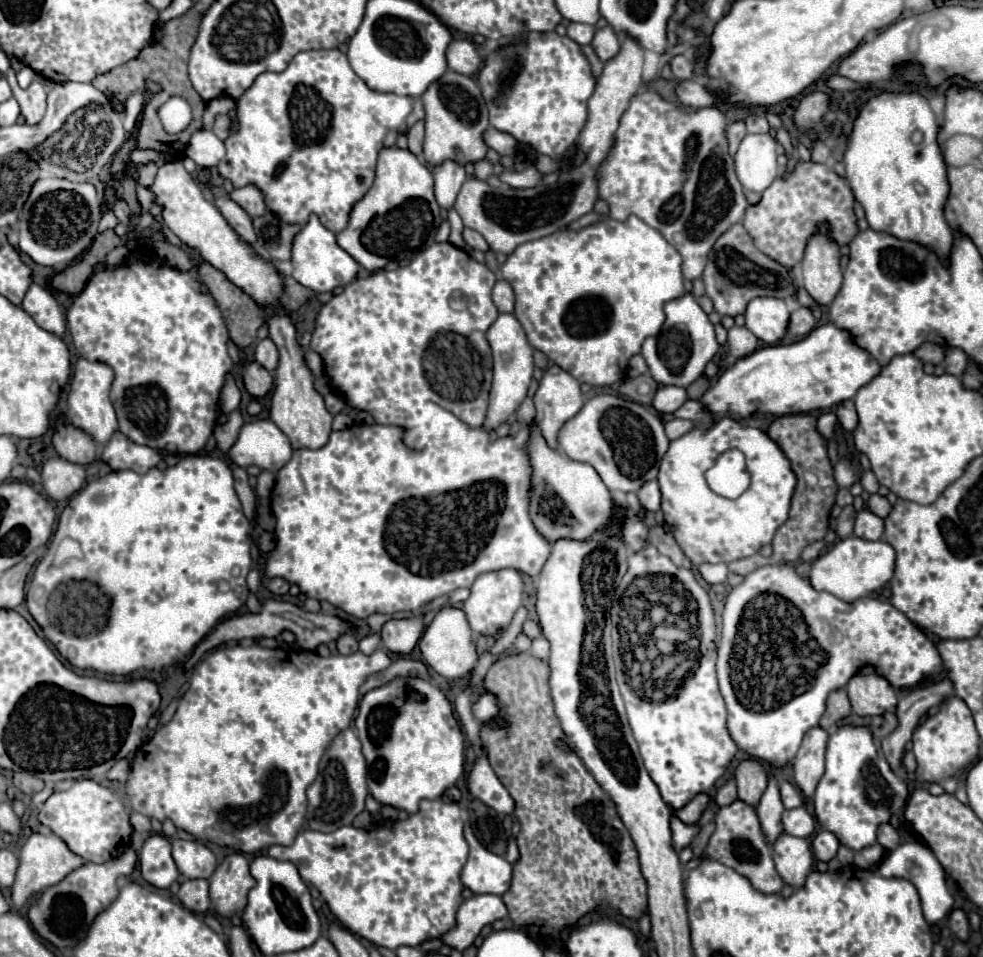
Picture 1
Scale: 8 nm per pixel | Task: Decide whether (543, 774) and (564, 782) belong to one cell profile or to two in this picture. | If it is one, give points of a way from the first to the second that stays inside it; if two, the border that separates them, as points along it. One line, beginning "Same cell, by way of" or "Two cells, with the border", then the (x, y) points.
Same cell, by way of (553, 784)

